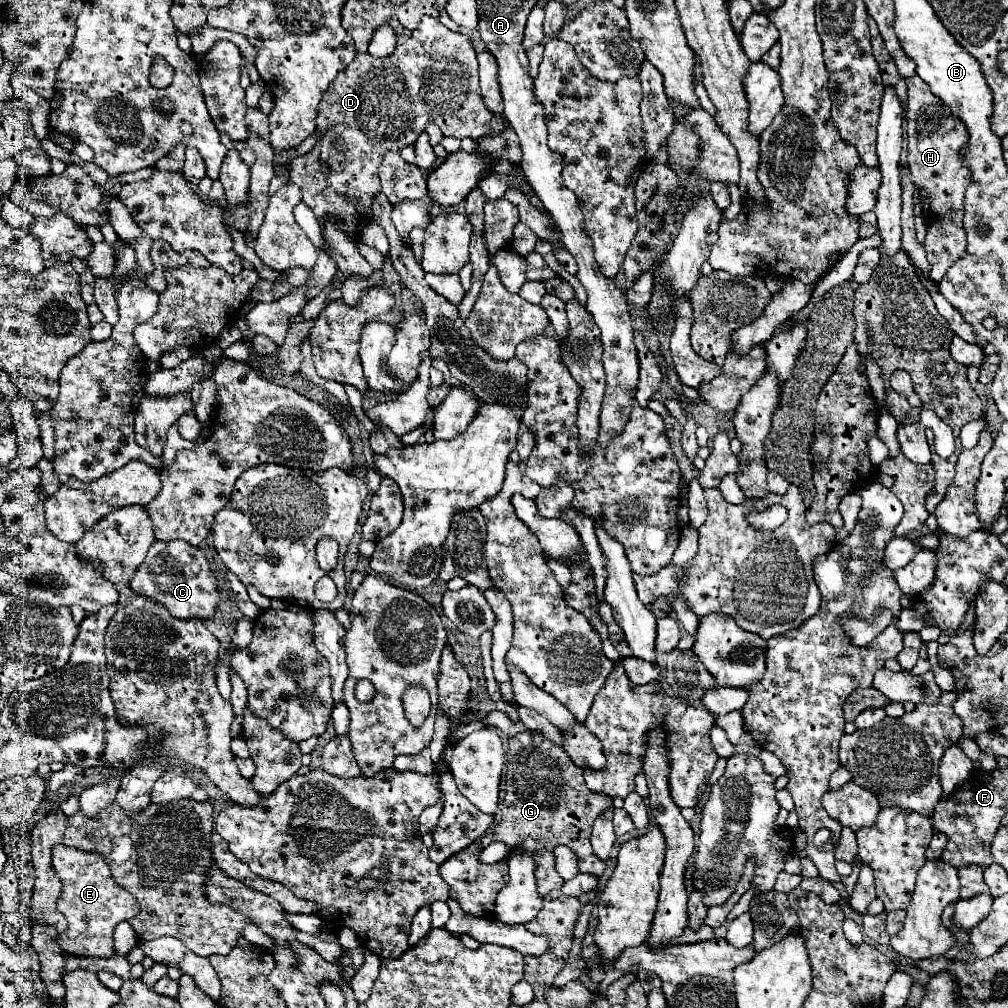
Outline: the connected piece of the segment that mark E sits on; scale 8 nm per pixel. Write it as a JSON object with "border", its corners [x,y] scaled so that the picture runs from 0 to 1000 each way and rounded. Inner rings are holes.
{"border":[[[67,838],[52,840],[52,860],[62,872],[62,888],[58,892],[58,904],[63,906],[67,922],[58,928],[58,938],[67,947],[81,949],[109,949],[113,945],[113,922],[117,916],[133,910],[139,900],[137,894],[115,878],[105,854],[95,846],[83,846]]]}

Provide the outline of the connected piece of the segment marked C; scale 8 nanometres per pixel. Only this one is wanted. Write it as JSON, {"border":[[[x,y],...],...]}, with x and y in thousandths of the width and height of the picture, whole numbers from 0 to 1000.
{"border":[[[153,537],[147,545],[143,559],[133,568],[129,580],[133,588],[145,590],[147,594],[161,598],[169,606],[169,610],[181,616],[212,614],[216,598],[220,594],[220,584],[212,566],[208,564],[202,547],[185,537]]]}

